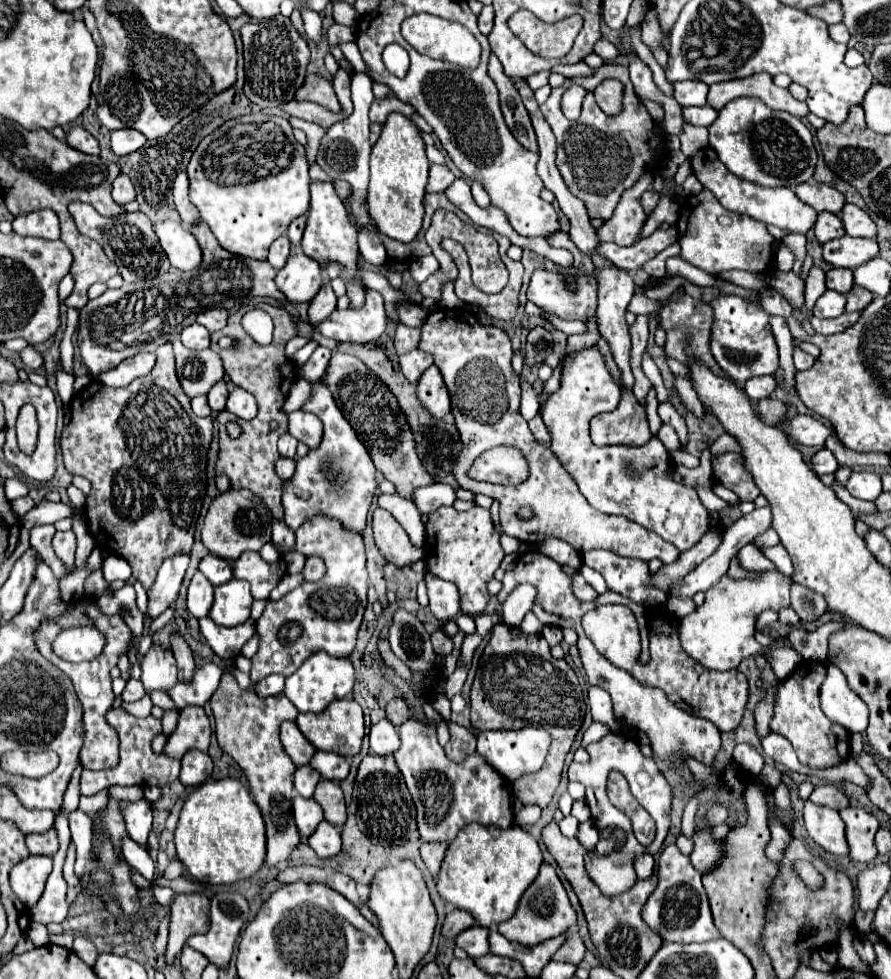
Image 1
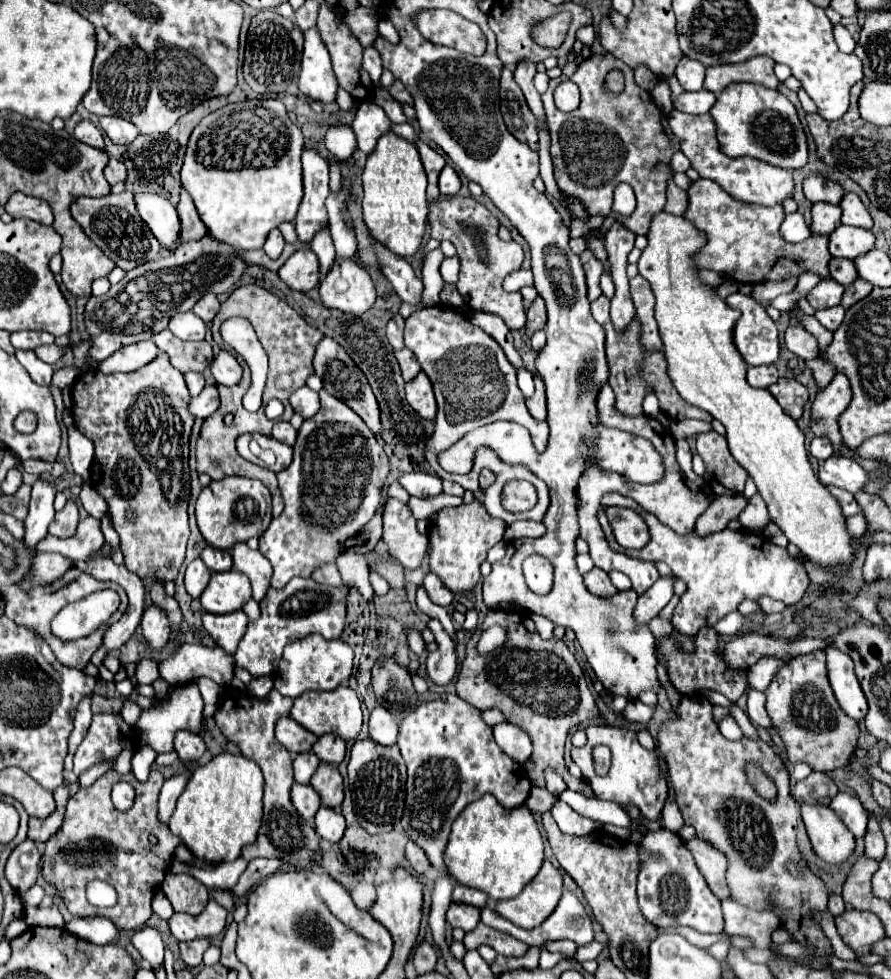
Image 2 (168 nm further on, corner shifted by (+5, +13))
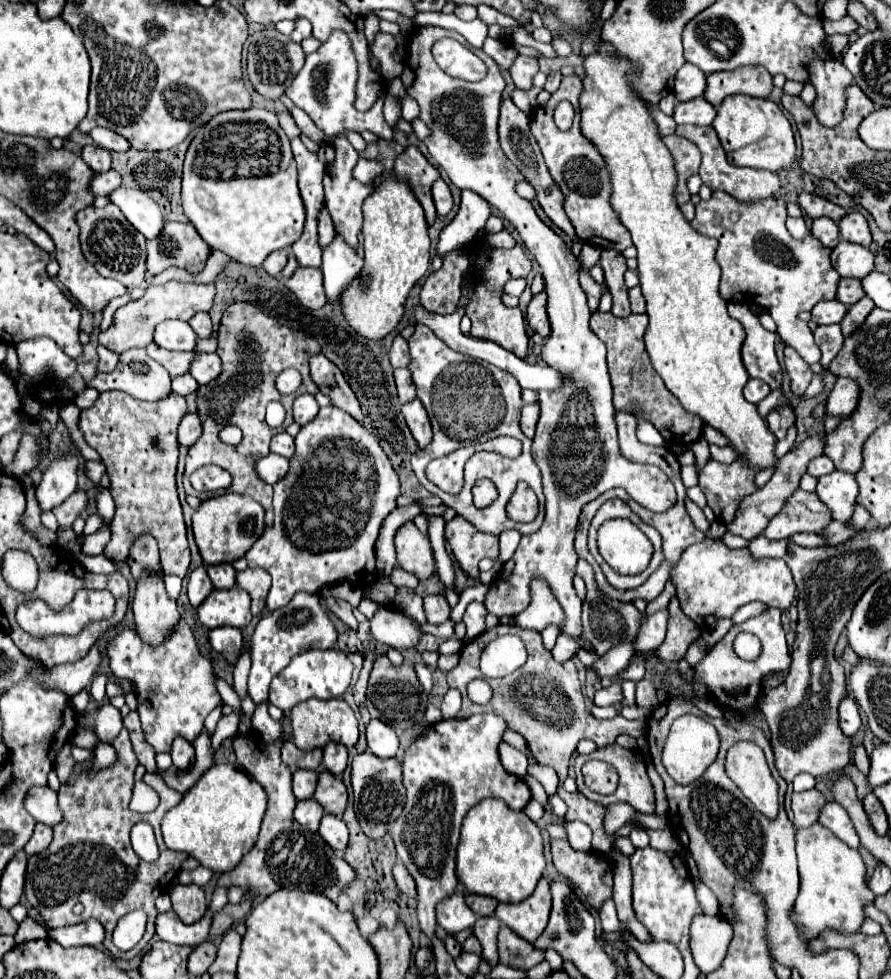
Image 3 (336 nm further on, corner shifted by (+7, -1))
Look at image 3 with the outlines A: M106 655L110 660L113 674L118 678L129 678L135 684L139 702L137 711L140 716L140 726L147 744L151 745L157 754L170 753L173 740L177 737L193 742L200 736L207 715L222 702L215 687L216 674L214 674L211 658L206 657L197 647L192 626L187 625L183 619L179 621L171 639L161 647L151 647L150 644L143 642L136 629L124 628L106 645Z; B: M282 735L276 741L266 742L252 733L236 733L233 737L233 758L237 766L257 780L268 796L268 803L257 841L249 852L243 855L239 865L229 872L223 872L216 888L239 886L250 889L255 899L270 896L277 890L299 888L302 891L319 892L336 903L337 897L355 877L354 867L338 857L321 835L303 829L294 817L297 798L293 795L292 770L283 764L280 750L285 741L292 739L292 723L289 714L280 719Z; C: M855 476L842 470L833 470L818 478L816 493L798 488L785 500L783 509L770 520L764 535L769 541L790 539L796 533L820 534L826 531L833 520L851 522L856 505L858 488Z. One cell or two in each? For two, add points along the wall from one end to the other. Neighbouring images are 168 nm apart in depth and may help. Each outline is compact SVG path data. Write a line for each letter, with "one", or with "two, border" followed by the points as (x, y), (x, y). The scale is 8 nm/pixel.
A: one
B: one
C: two, border (817, 493), (818, 497), (830, 510), (833, 519)

